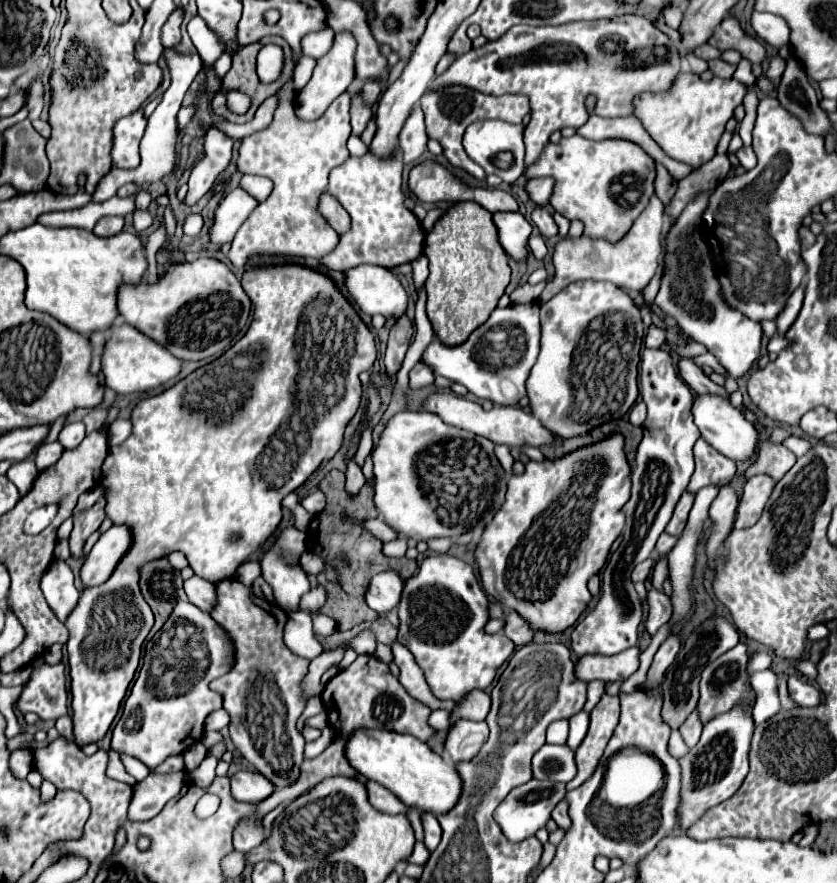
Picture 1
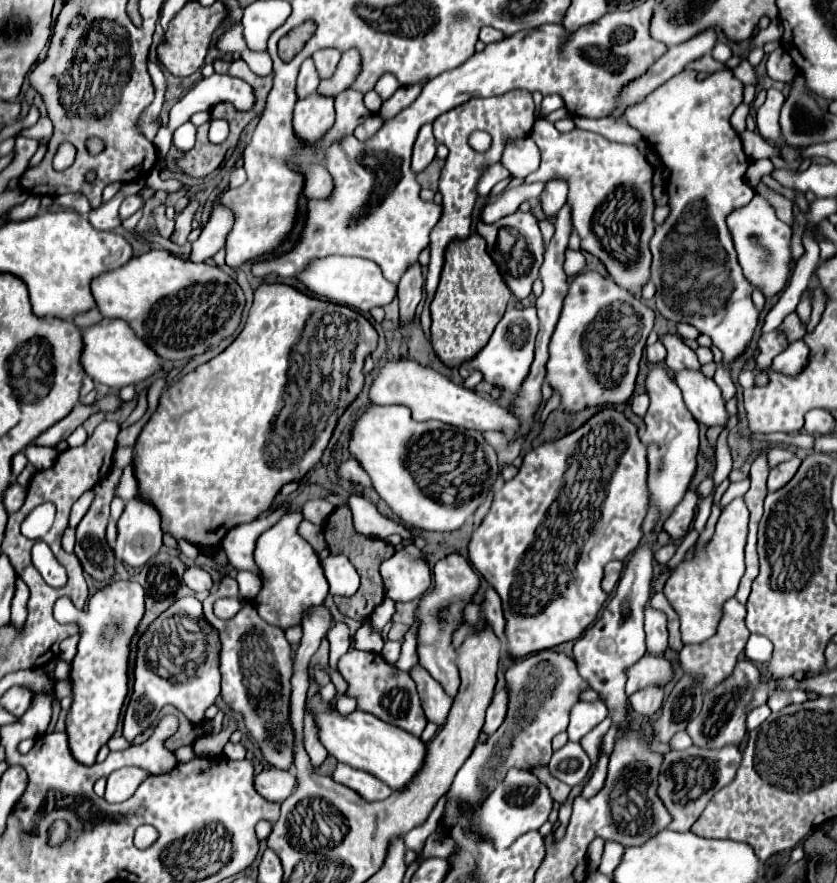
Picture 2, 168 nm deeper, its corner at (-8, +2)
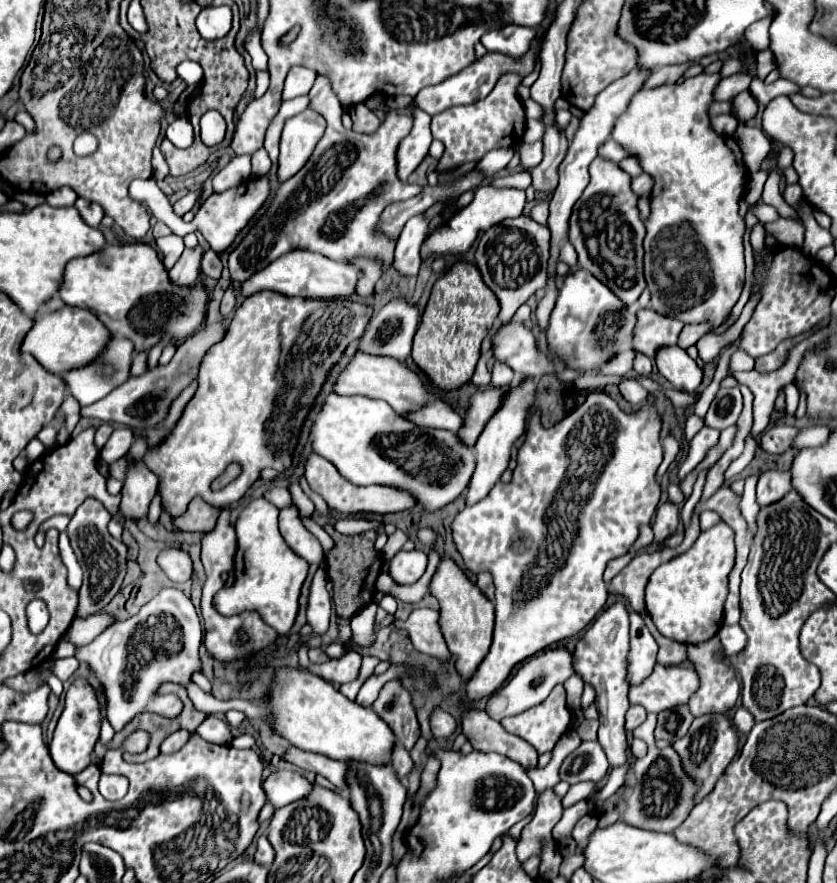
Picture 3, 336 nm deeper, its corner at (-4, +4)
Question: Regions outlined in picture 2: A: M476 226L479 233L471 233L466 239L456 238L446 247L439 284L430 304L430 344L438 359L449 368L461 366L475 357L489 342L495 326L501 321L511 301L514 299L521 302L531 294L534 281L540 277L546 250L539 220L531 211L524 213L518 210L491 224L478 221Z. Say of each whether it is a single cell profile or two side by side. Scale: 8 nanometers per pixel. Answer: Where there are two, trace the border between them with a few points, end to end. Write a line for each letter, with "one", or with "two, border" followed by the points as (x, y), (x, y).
A: two, border (478, 233), (486, 242), (486, 251), (498, 268), (513, 298)

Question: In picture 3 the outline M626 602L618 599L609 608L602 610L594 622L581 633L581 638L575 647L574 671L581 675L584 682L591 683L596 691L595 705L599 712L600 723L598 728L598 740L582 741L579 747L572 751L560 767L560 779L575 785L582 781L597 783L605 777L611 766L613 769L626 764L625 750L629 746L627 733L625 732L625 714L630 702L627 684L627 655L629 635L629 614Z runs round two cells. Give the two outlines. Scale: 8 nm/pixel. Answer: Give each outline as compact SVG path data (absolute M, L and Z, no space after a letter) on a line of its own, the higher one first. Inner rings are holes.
M618 599L609 608L602 610L594 622L581 633L581 638L575 647L574 671L581 675L584 682L591 683L596 691L595 705L599 712L600 723L598 728L599 744L605 750L609 766L613 769L626 764L625 750L629 746L627 733L625 732L625 714L630 702L627 684L627 655L629 635L629 614L626 602Z
M599 740L582 741L579 747L563 760L560 779L569 785L582 781L597 783L605 777L609 767L605 750Z

